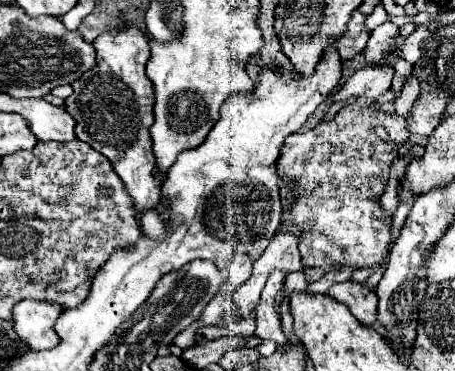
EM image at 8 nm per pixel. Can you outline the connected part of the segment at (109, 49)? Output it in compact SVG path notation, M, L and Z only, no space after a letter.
M132 24L126 28L96 38L98 68L86 72L84 78L72 84L74 94L66 98L66 110L76 118L76 136L110 160L128 196L132 196L136 218L140 220L140 214L152 210L154 204L160 202L164 176L156 168L150 138L150 126L154 122L154 86L146 76L146 62L150 58L148 36Z

